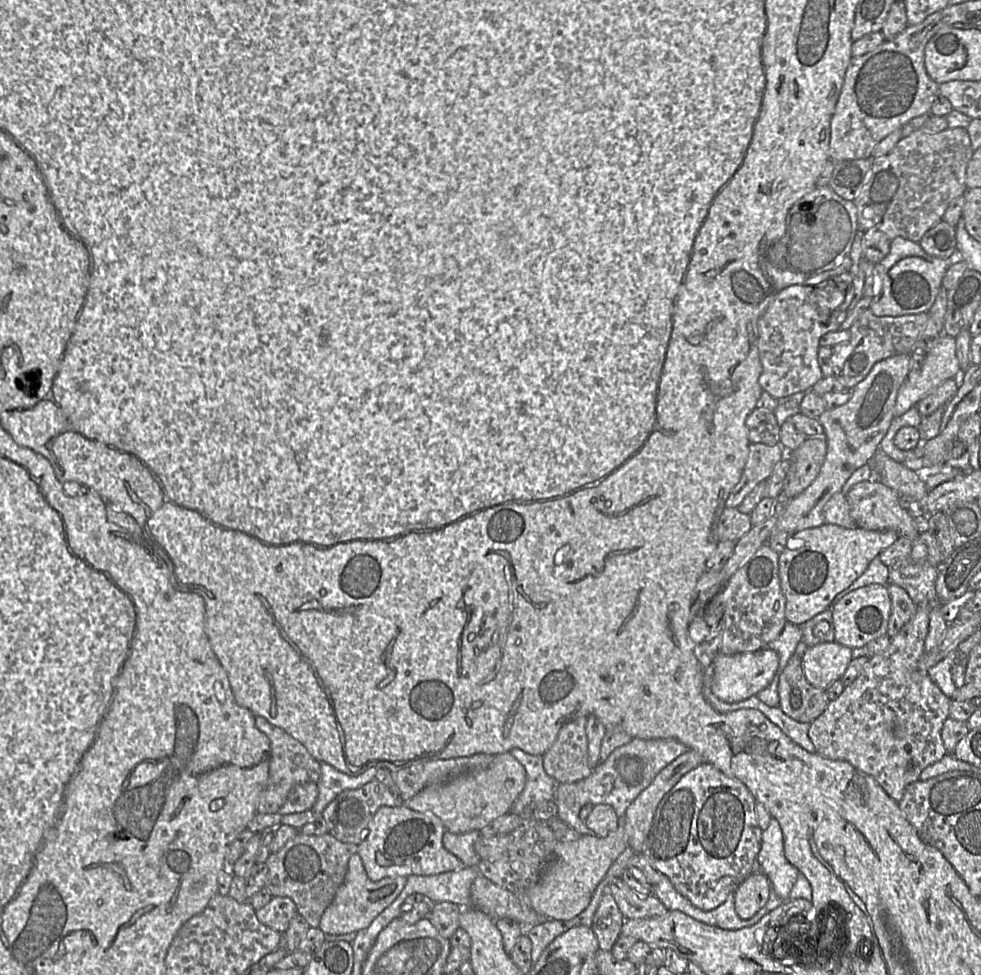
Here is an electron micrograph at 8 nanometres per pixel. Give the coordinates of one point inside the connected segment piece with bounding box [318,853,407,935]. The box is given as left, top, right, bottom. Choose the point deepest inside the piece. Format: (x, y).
(359, 900)

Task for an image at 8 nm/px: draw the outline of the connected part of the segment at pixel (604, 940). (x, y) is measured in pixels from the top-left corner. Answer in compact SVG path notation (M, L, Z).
M605 890L592 922L592 930L600 950L611 951L614 943L621 935L620 931L624 919L613 895Z

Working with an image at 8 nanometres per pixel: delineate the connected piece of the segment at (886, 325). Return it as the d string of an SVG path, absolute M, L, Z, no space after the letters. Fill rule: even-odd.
M865 310L849 327L850 339L832 347L831 365L835 378L852 390L870 372L874 364L892 356L911 353L928 320L927 313L903 316L876 316Z

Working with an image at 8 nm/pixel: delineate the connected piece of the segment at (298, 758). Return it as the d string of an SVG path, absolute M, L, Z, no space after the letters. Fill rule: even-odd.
M255 716L256 727L270 740L271 762L267 785L262 792L257 805L257 813L276 813L287 799L293 786L307 782L317 783L321 776L321 765L305 748L281 727L272 725L266 718Z

